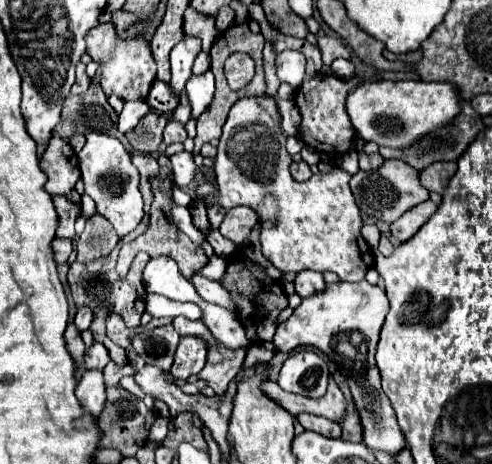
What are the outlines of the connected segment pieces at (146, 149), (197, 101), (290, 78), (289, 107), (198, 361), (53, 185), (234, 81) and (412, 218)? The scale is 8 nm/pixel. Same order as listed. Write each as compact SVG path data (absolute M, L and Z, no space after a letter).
M150 111L148 115L144 115L140 119L140 123L126 133L128 143L132 145L132 149L136 153L148 155L148 153L156 153L158 145L162 143L162 131L168 123L168 117L158 113L158 111Z
M206 71L202 75L192 75L192 79L186 85L188 101L192 105L192 119L198 121L198 117L204 113L204 109L210 105L214 97L214 75L212 71Z
M282 51L276 57L276 75L280 83L288 83L292 87L300 87L304 79L306 57L300 51Z
M277 98L276 100L281 121L280 125L284 129L286 135L296 135L298 133L298 123L301 122L300 111L294 101L282 100Z
M180 339L174 365L170 371L192 371L192 375L198 375L204 363L206 363L206 347L202 347L198 339Z
M60 137L50 139L50 143L40 159L40 169L48 175L44 189L52 197L54 195L68 195L80 179L76 153L68 145L68 141L64 141Z
M234 53L228 57L228 61L224 65L224 73L226 73L230 89L238 91L238 89L246 87L250 83L250 79L254 77L255 62L246 53Z
M426 201L426 203L420 203L418 207L412 207L410 211L406 211L406 215L402 215L398 221L394 221L390 225L390 235L404 243L408 241L410 237L416 235L416 231L430 219L430 215L436 211L436 205L432 201Z

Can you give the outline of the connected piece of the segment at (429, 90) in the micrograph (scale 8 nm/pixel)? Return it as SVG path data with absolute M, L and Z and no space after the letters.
M372 81L356 87L346 99L346 113L364 141L374 141L386 147L408 147L414 139L426 135L442 123L450 123L458 115L460 99L450 83L426 81Z

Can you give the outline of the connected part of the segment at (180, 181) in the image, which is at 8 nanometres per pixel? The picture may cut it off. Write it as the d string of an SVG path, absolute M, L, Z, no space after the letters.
M182 151L178 155L170 157L172 169L174 169L174 181L178 187L188 187L194 177L196 177L196 163L194 163L194 155L188 151Z

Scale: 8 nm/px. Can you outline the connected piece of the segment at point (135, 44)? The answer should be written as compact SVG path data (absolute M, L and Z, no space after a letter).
M102 23L88 31L86 45L88 45L88 55L96 63L102 65L102 81L100 83L102 83L104 93L114 93L124 101L148 97L148 91L156 79L156 63L152 57L150 43L146 39L142 39L142 37L122 39L116 33L114 23Z

